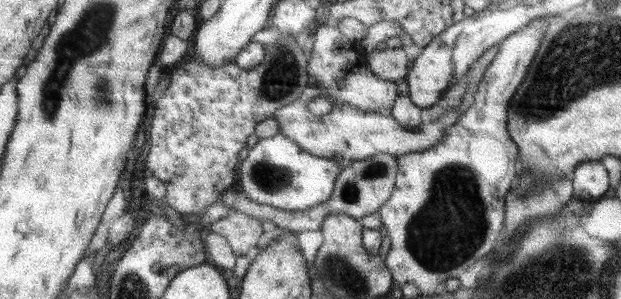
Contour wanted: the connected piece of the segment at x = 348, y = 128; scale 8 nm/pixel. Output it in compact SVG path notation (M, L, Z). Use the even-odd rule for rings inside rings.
M306 86L306 90L298 96L298 100L282 106L276 112L276 120L280 124L280 134L294 140L304 152L308 152L312 156L326 158L326 160L340 160L344 164L350 164L356 160L366 160L374 154L390 154L390 156L398 158L398 156L410 154L410 152L422 152L422 150L430 148L432 144L438 144L438 140L442 140L448 126L460 122L460 116L456 114L458 106L450 108L436 122L428 122L428 124L424 122L414 130L402 128L394 120L392 114L384 116L378 112L360 112L358 108L354 108L350 104L340 104L340 102L334 102L334 110L330 114L314 116L310 112L308 104L314 96L320 96L320 94L322 94L320 88Z

